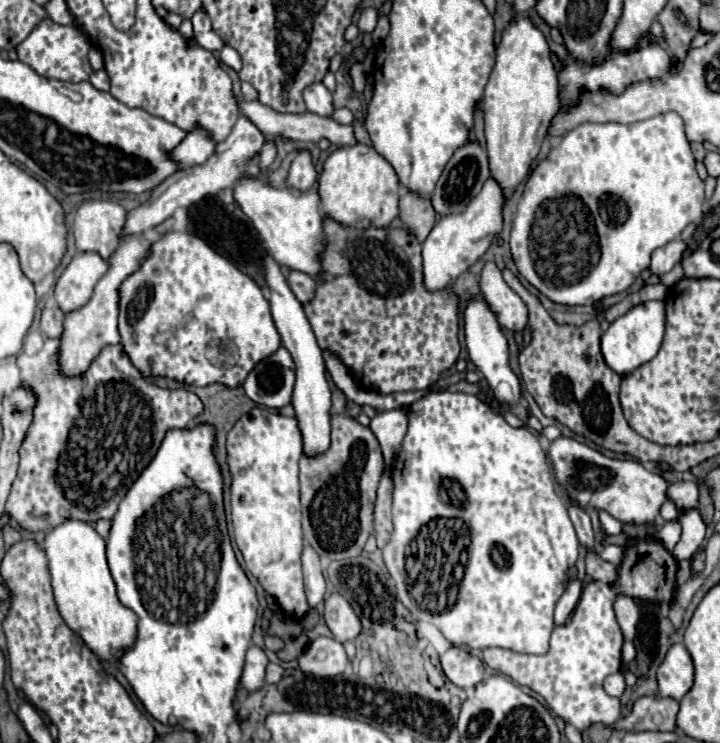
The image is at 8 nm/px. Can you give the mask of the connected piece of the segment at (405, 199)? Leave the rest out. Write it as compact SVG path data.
M407 192L399 196L399 218L409 230L409 234L423 242L435 224L435 210L429 198L421 198L413 192Z

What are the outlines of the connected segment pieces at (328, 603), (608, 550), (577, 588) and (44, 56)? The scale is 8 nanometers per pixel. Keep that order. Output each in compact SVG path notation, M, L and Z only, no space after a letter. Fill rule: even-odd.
M333 592L325 600L323 618L325 618L325 624L329 626L329 630L333 632L335 640L339 640L339 642L355 640L361 632L361 622L357 618L357 614L347 604L347 600L337 592Z
M609 544L609 546L605 546L605 550L601 552L601 556L603 556L603 560L607 560L607 562L613 562L613 564L621 564L621 560L623 560L623 548L621 546L613 546L613 544Z
M573 580L573 582L567 584L563 596L559 598L559 602L555 606L555 624L557 626L565 624L565 620L569 618L569 614L575 610L575 604L577 604L577 600L581 596L582 587L583 585L579 580Z
M43 18L15 50L21 62L29 64L37 74L45 78L55 78L63 82L83 82L83 80L89 80L93 72L87 58L89 46L91 46L89 38L79 28L61 26L61 24L55 24L51 18Z

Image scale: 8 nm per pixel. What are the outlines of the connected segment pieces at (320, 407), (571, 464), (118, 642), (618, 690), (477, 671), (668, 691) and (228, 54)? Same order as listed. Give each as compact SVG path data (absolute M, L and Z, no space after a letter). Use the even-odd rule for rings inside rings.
M267 256L263 260L263 266L265 266L267 286L269 286L271 314L273 314L275 328L281 336L281 346L285 346L289 350L289 354L293 356L293 360L297 364L297 380L295 380L291 404L295 408L295 420L297 420L301 436L303 436L303 452L307 456L321 456L331 446L331 424L329 424L329 420L331 420L331 414L329 414L329 410L331 410L331 390L329 390L329 384L327 384L327 378L325 378L325 362L323 362L323 356L321 356L321 348L315 340L315 334L309 326L309 320L303 312L301 302L289 290L287 280L283 278L275 260L271 256Z
M565 436L551 442L549 458L553 462L557 482L579 506L593 506L595 510L603 508L619 522L653 522L667 500L669 482L663 476L645 470L637 460L607 458L587 444Z
M67 520L45 536L43 546L49 560L55 602L65 624L81 636L81 640L93 654L97 654L99 660L117 664L123 652L135 642L137 616L117 598L115 582L105 558L105 540L91 524L81 520Z
M615 672L615 674L607 676L607 680L603 682L603 688L605 688L605 692L609 696L617 696L619 698L623 694L623 690L625 690L625 680L623 680L623 676L619 672Z
M449 648L441 656L441 666L447 678L459 688L475 688L483 680L483 662L463 648Z
M673 644L657 668L659 694L681 700L693 686L693 660L683 644Z
M223 46L223 50L221 50L221 62L227 64L227 66L231 66L237 72L241 70L241 56L231 46Z

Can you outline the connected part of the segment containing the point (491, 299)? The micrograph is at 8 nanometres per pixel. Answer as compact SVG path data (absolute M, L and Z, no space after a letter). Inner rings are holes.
M487 262L481 272L481 294L497 314L499 322L507 330L523 330L527 326L527 306L525 302L505 284L501 270Z

